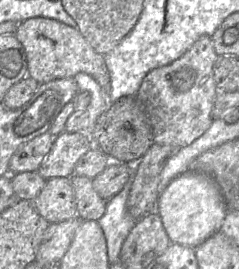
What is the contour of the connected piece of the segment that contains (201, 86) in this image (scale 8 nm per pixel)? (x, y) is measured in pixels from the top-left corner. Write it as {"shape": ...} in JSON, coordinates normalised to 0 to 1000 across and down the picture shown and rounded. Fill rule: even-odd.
{"shape":[[[854,130],[753,216],[640,257],[603,286],[569,364],[628,446],[644,535],[753,554],[808,532],[874,480],[895,446],[887,401],[908,357],[891,271],[908,212],[887,141]]]}

